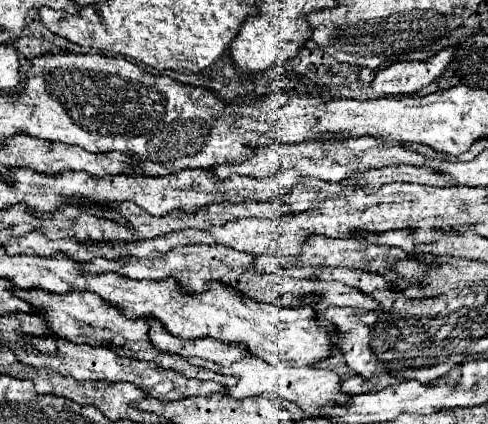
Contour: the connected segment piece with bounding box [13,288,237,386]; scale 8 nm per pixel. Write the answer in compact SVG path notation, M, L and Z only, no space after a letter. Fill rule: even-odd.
M27 288L27 290L13 290L13 294L21 300L25 300L27 304L33 304L33 314L43 316L49 332L57 338L65 338L65 340L71 340L75 344L107 344L109 348L123 350L123 354L127 354L127 356L137 356L141 360L157 362L159 366L173 368L189 378L213 380L213 382L219 382L221 386L235 386L237 384L235 376L223 376L223 374L211 372L207 368L193 366L187 362L187 358L181 358L177 354L169 354L169 352L155 348L149 340L149 322L147 320L125 318L121 314L121 310L113 308L111 304L105 304L105 300L101 300L101 296L97 296L93 292L69 290L65 294L53 294L53 292L47 292L41 288Z

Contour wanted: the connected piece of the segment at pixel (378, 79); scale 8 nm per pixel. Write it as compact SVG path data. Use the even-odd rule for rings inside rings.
M445 48L425 62L395 62L379 70L373 78L373 90L377 96L403 96L415 94L423 86L431 84L441 76L453 58L455 48Z

